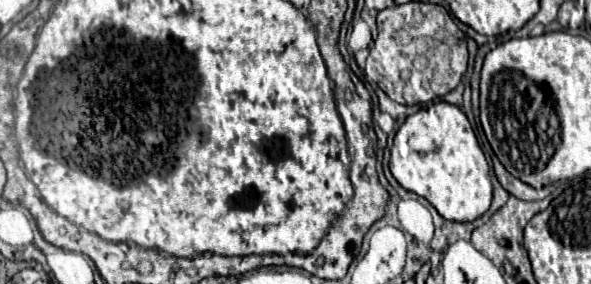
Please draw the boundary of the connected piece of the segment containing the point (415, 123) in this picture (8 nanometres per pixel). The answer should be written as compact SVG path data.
M436 102L408 116L396 132L390 154L390 172L398 184L426 198L442 218L474 222L490 208L490 168L466 114L458 106Z

